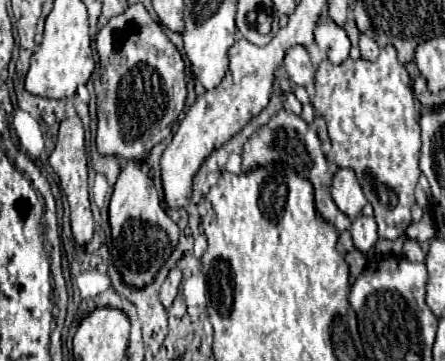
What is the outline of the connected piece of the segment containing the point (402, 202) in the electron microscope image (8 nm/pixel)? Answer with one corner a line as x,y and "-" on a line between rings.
395,47
381,49
377,61
345,59
333,65
329,59
319,63
315,75
315,113
327,123
333,143
329,161
355,171
367,201
375,209
379,237
397,239
411,225
411,205
419,171
419,121
415,97
407,69
397,61

